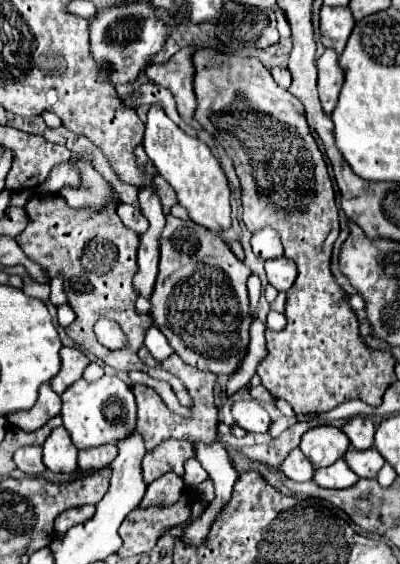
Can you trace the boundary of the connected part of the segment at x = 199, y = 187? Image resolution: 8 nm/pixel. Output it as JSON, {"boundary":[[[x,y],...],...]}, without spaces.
{"boundary":[[[154,105],[148,111],[144,149],[146,155],[152,159],[152,163],[156,165],[156,169],[160,171],[160,175],[176,191],[180,205],[188,209],[188,215],[194,223],[218,233],[230,229],[232,219],[230,219],[228,179],[206,143],[188,137],[174,121],[166,117],[166,113],[158,105]]]}

